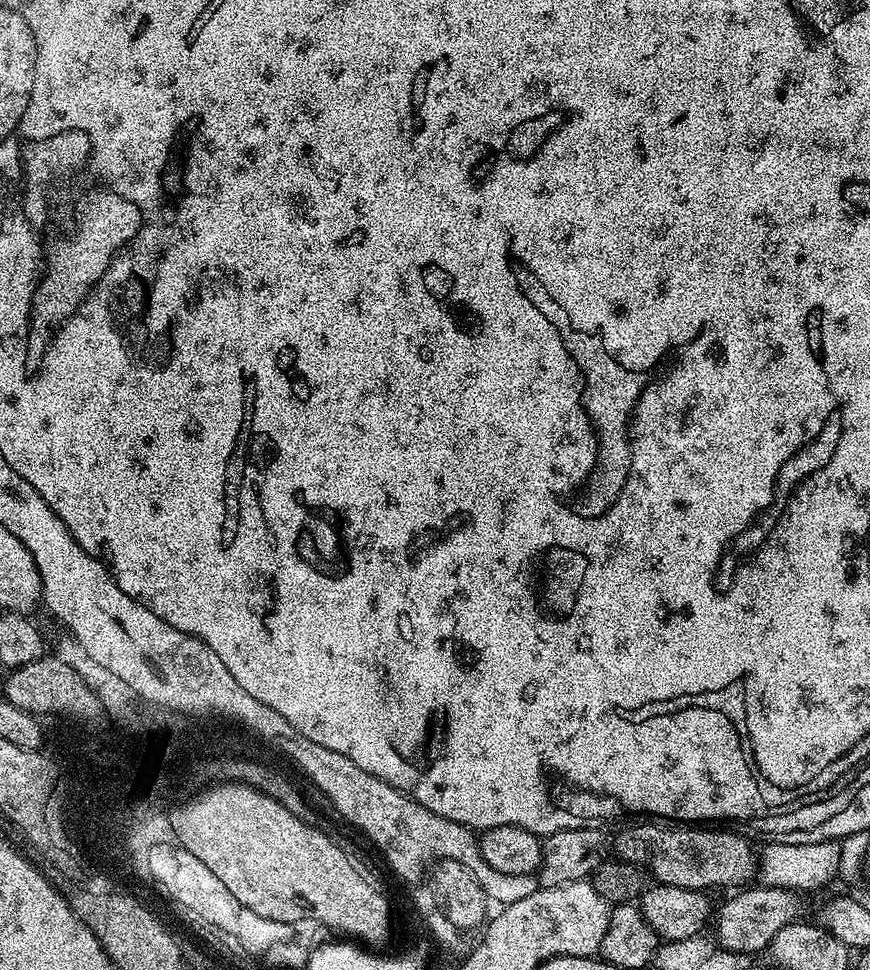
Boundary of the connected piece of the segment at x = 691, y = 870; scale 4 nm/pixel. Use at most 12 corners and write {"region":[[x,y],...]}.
{"region":[[622,829],[615,855],[655,883],[702,892],[757,879],[747,835]]}

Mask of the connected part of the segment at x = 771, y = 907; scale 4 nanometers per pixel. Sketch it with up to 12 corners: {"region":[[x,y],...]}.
{"region":[[748,886],[714,912],[725,952],[763,953],[801,893]]}

